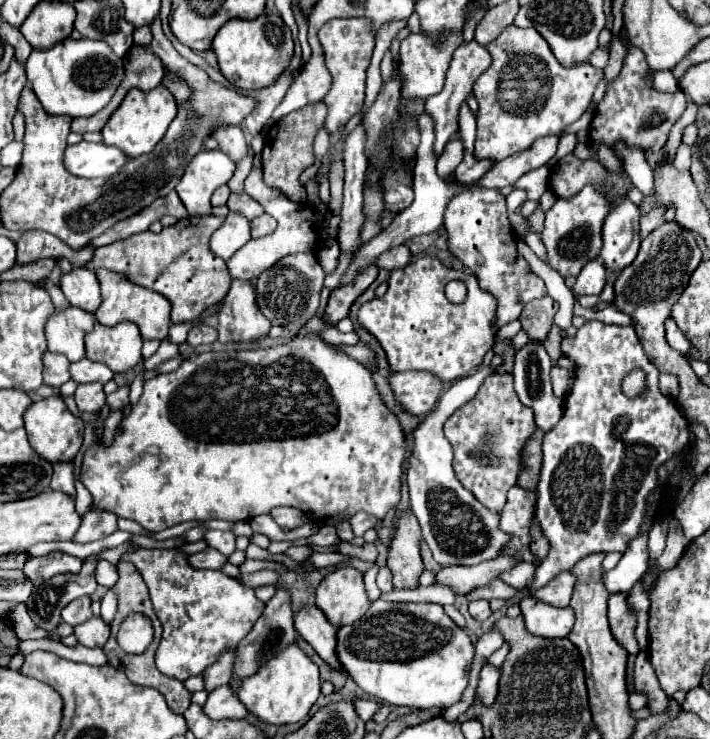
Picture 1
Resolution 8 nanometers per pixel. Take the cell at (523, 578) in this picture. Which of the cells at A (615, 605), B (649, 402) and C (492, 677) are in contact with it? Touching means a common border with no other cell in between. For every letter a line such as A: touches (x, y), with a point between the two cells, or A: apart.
A: apart
B: touches (533, 578)
C: apart

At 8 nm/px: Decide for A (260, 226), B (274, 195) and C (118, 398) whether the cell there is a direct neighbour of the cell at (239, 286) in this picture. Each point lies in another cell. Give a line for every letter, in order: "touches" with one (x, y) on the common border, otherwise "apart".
A: apart
B: touches (241, 278)
C: apart

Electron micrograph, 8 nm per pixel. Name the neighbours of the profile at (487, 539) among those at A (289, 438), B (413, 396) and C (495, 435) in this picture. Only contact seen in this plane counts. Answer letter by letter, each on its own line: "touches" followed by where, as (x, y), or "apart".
A: touches (405, 464)
B: touches (435, 408)
C: touches (452, 451)

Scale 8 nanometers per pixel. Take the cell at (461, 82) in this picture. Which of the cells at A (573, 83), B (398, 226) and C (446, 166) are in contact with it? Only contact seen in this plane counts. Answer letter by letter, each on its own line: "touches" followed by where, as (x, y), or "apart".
A: touches (485, 70)
B: touches (434, 131)
C: touches (444, 147)

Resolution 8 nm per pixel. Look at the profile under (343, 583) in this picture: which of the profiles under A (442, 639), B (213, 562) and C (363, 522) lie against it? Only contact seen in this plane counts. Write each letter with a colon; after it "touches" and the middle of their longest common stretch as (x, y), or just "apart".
A: touches (356, 619)
B: apart
C: apart

